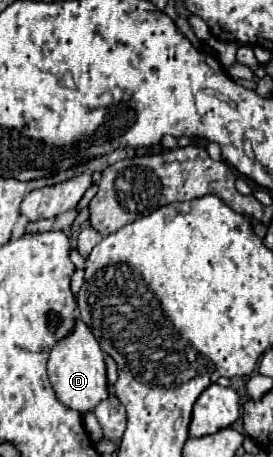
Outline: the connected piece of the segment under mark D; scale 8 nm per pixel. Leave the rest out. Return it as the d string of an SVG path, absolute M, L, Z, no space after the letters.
M76 318L72 332L52 348L50 360L48 360L48 376L50 376L52 388L58 396L58 400L64 406L68 406L68 408L72 408L80 414L94 410L94 406L98 402L108 398L104 352L100 350L100 346L98 346L94 334L90 332L90 328L80 318Z

